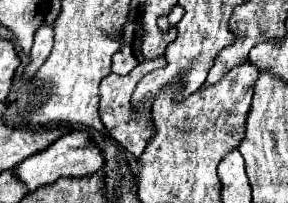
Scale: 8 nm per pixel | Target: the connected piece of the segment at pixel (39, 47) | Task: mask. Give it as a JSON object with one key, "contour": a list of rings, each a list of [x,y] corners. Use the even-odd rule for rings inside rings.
{"contour":[[[45,22],[35,34],[35,44],[31,48],[31,64],[25,68],[25,76],[33,76],[39,70],[39,66],[49,56],[51,48],[53,48],[53,28],[51,24]]]}

